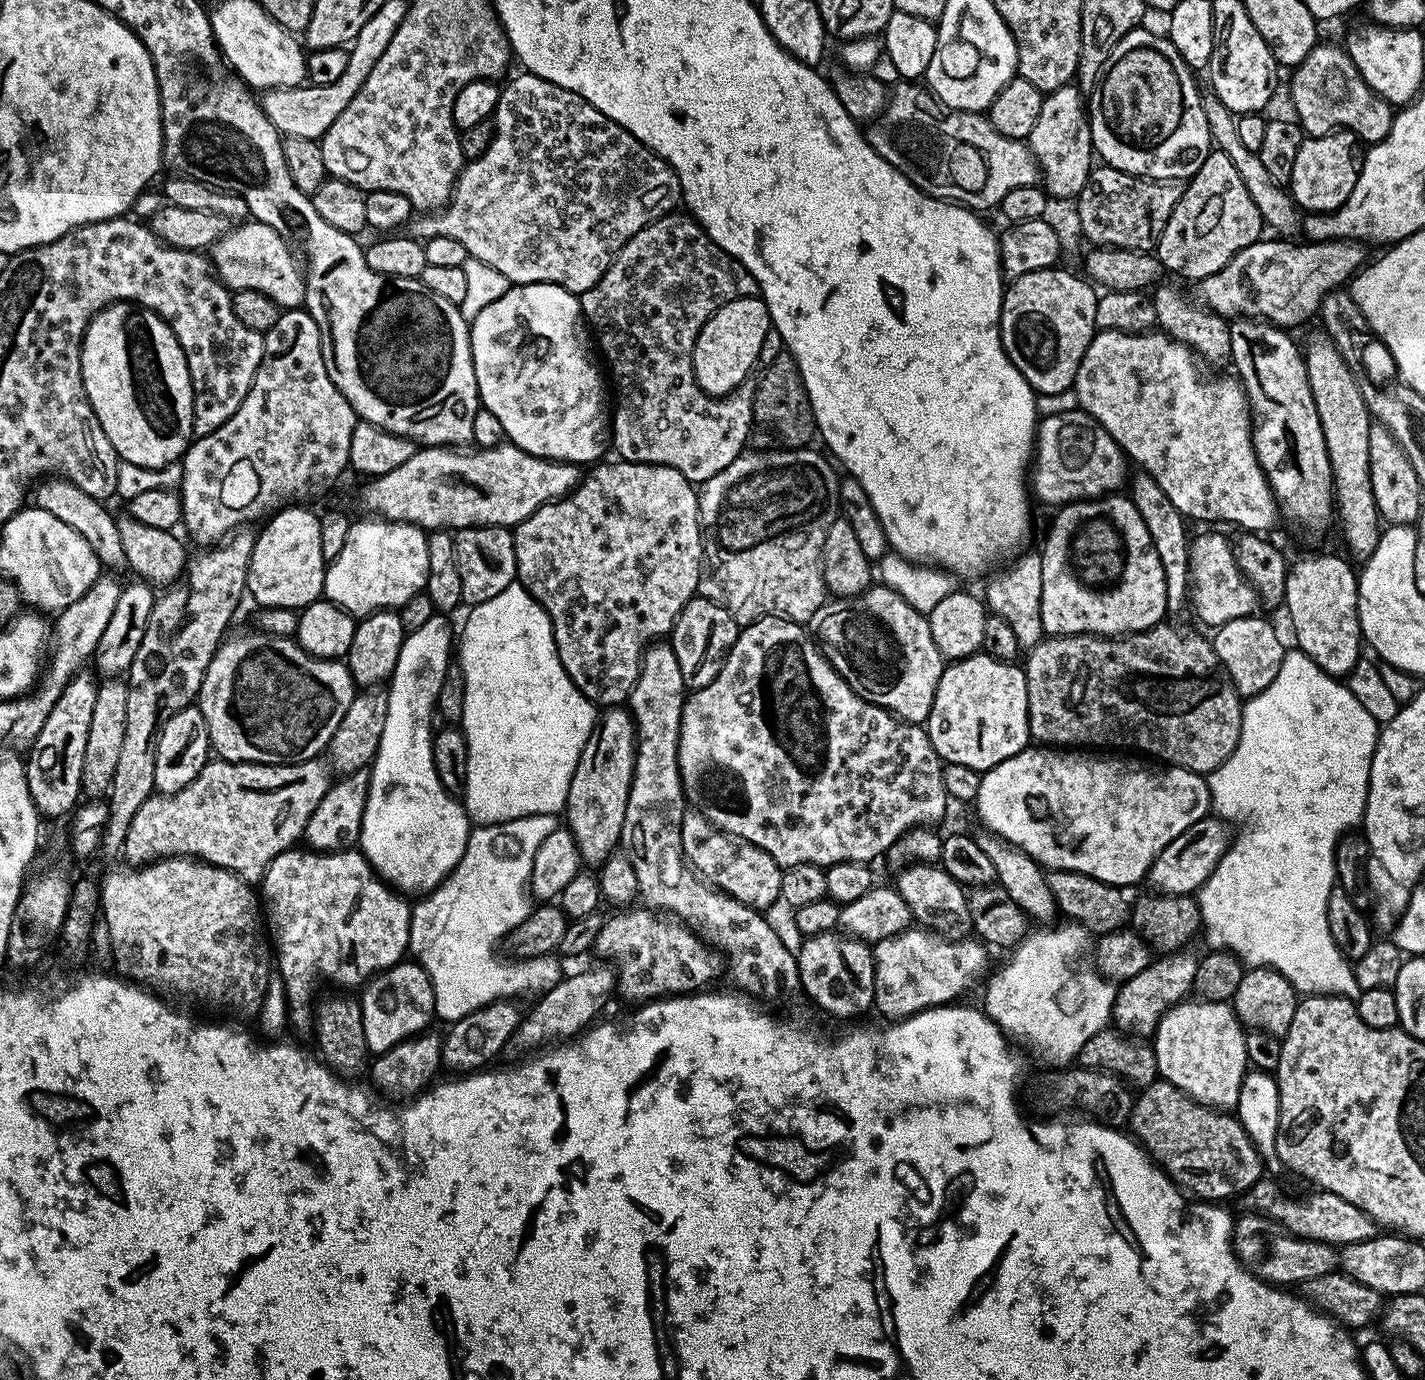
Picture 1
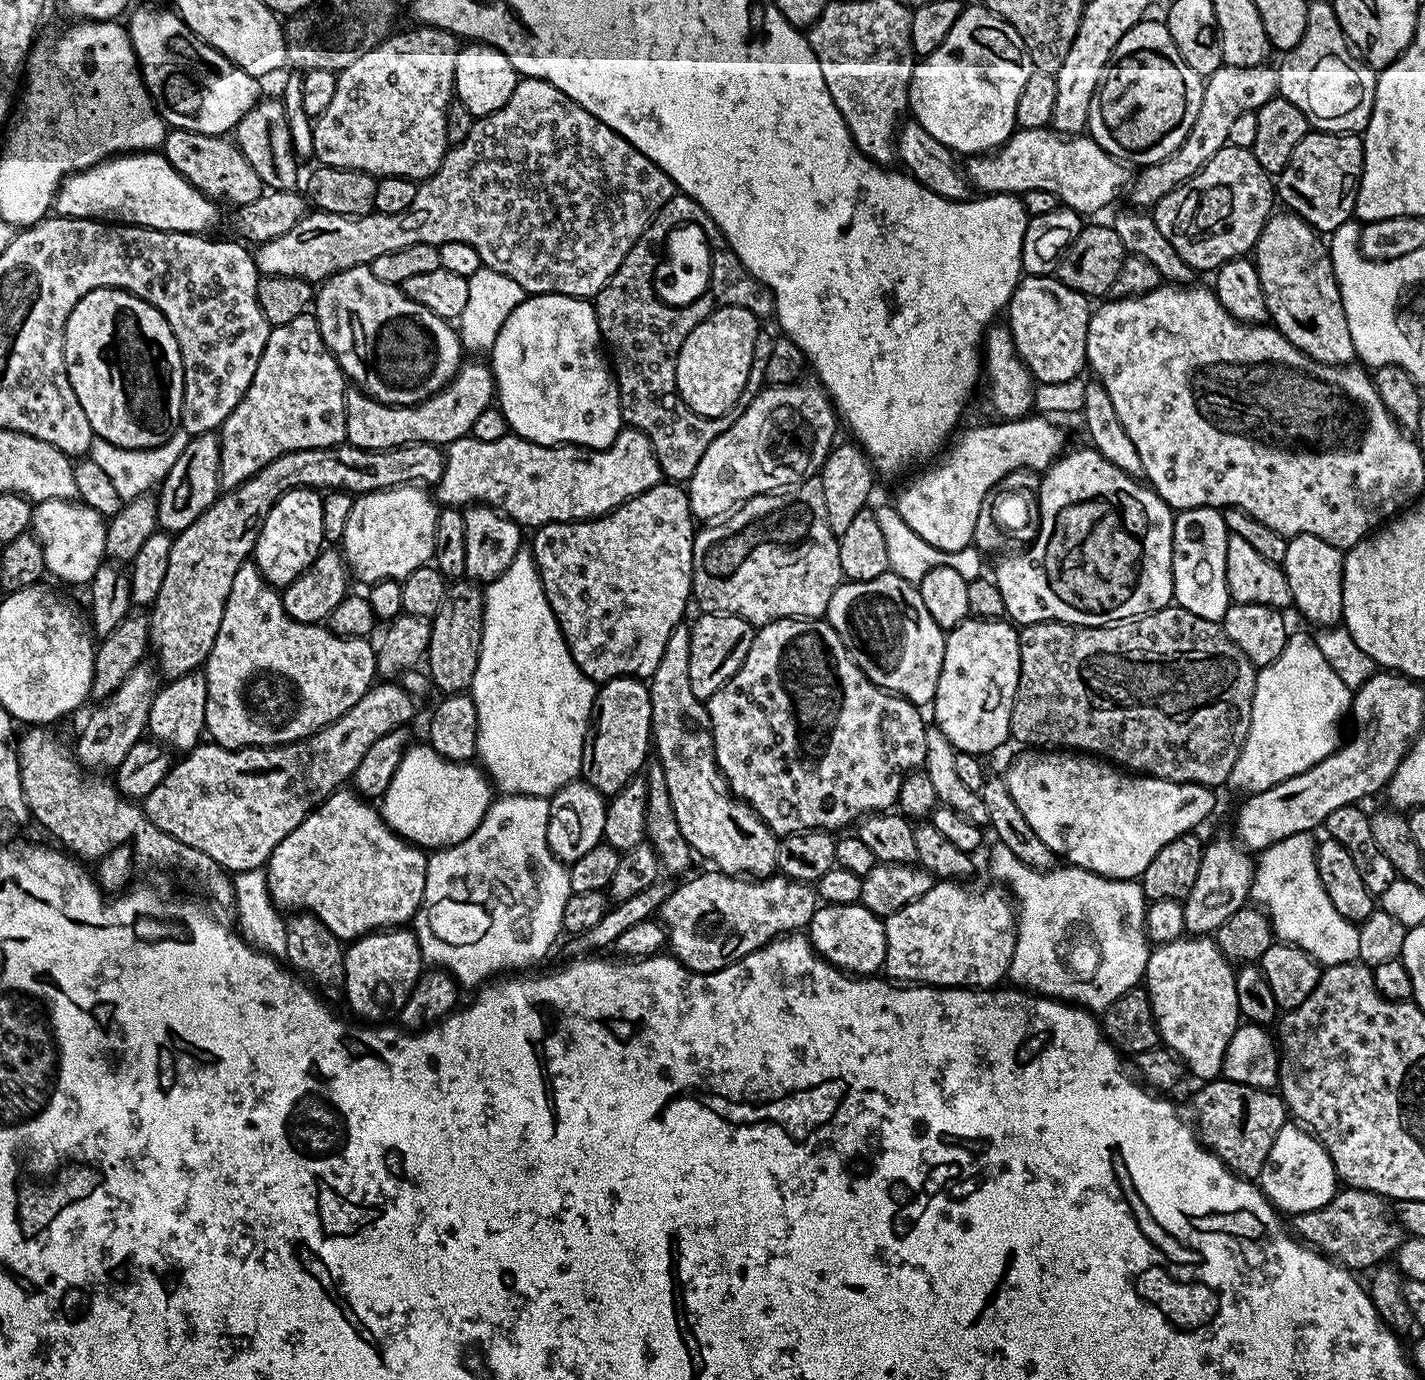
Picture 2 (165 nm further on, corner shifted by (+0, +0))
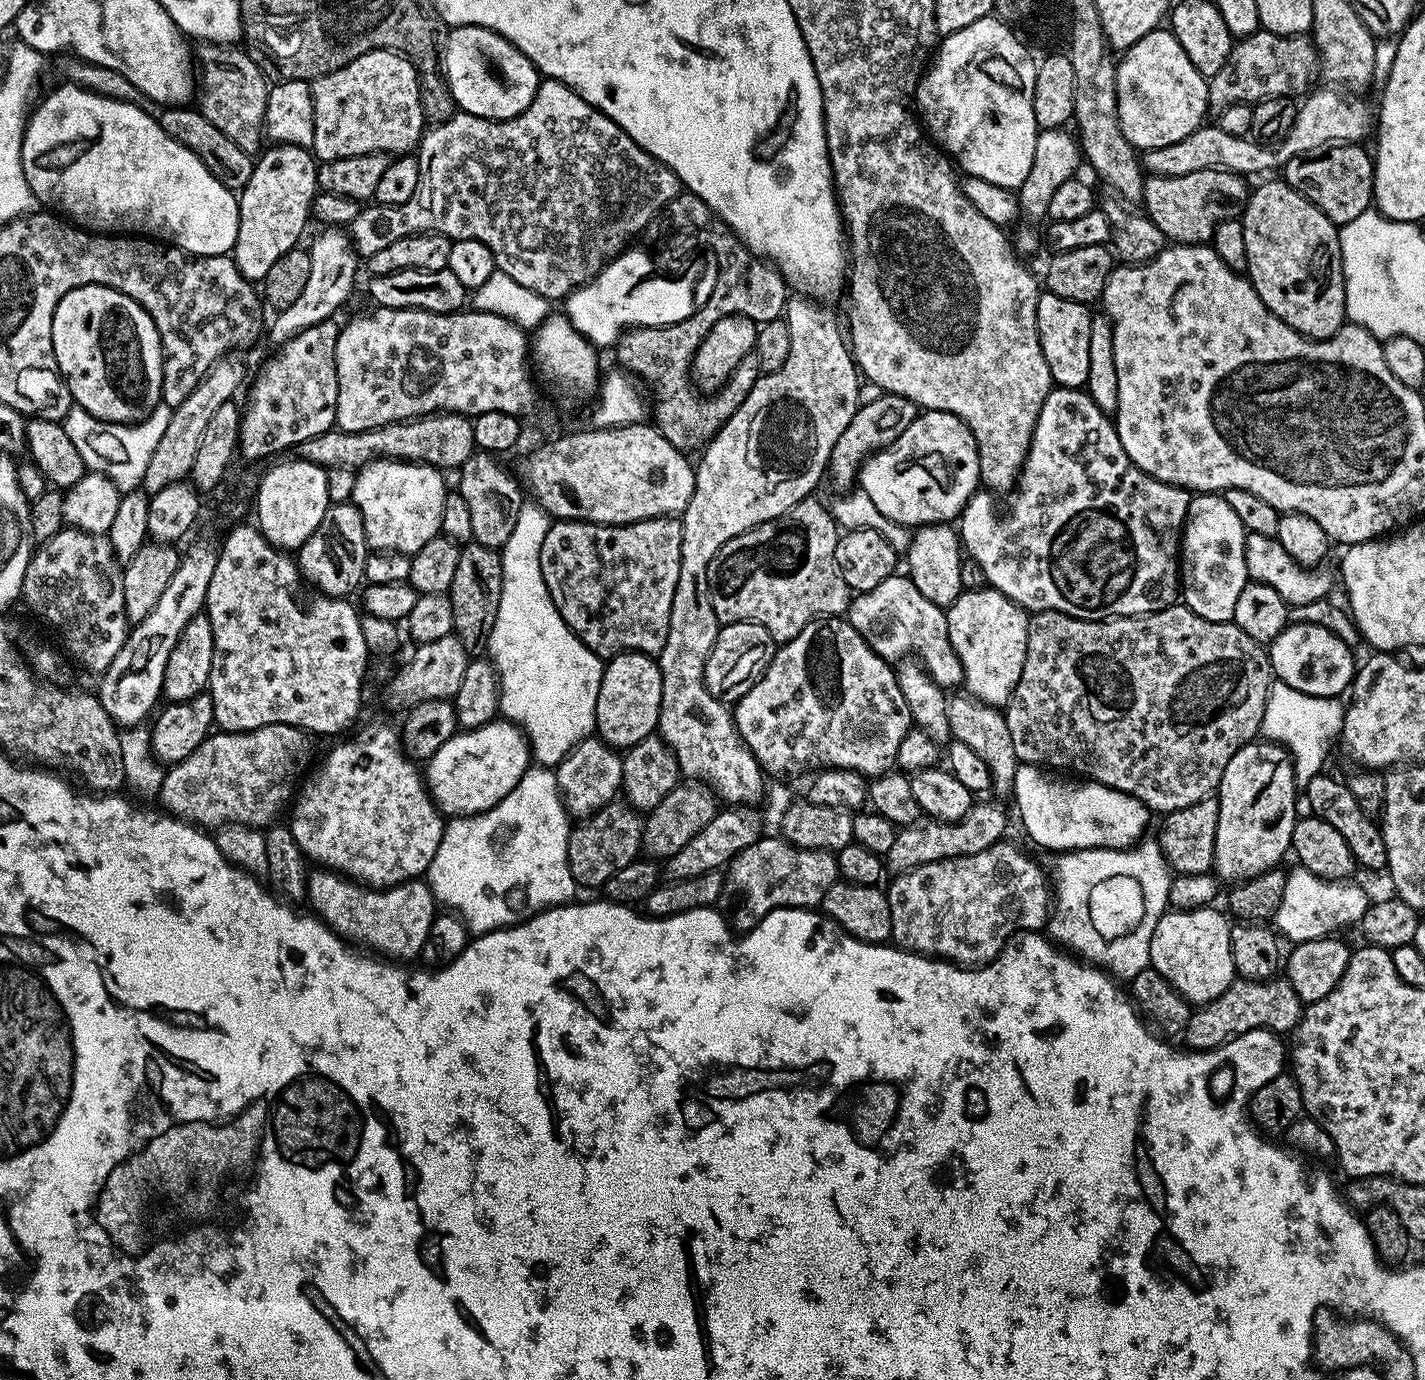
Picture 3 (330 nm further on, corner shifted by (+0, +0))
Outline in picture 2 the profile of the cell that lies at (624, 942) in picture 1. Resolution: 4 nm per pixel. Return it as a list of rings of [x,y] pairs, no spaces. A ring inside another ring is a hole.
[[[719,870],[708,871],[712,872],[704,872],[701,876],[689,875],[685,884],[677,883],[670,898],[662,902],[658,913],[658,919],[666,929],[666,944],[671,955],[692,972],[720,972],[726,966],[737,964],[743,956],[748,956],[758,948],[764,948],[774,939],[807,929],[810,918],[814,918],[818,901],[816,889],[811,884],[787,880],[779,874],[763,878],[745,878],[727,876]]]

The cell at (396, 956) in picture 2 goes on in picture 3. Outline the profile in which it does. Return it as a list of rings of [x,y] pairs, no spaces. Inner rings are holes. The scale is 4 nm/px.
[[[323,866],[313,867],[309,871],[306,900],[307,903],[312,903],[311,911],[343,940],[356,946],[363,946],[392,962],[412,962],[408,960],[415,961],[419,957],[422,946],[430,934],[430,922],[434,922],[438,914],[438,901],[423,879],[407,880],[393,888],[366,888],[362,884],[357,884],[355,880],[350,880],[346,876],[341,876],[339,872],[333,872]]]

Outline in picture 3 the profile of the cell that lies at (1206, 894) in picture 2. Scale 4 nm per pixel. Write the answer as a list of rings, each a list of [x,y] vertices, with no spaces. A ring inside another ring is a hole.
[[[1255,740],[1234,754],[1226,764],[1219,779],[1218,834],[1214,834],[1214,862],[1212,867],[1221,881],[1239,882],[1251,876],[1262,874],[1277,867],[1284,855],[1289,855],[1292,846],[1294,826],[1298,819],[1296,812],[1296,774],[1288,750],[1272,741]]]

